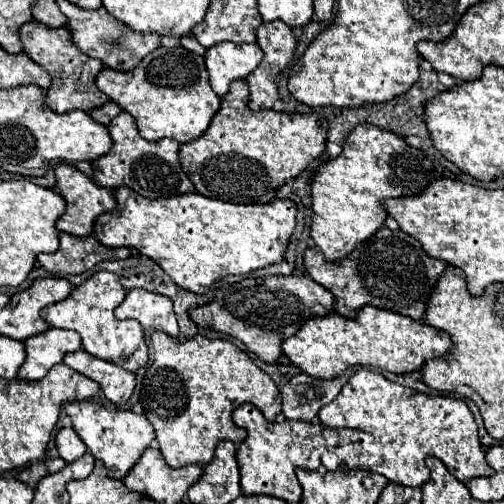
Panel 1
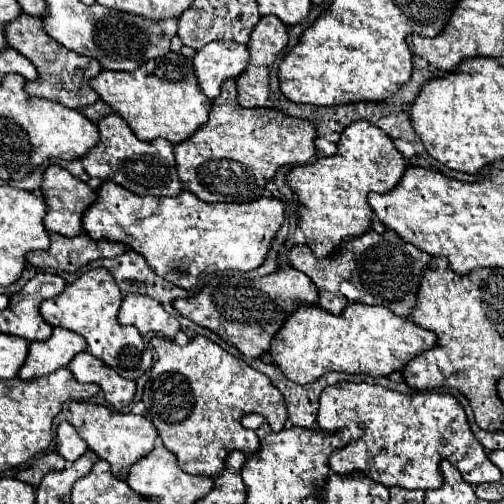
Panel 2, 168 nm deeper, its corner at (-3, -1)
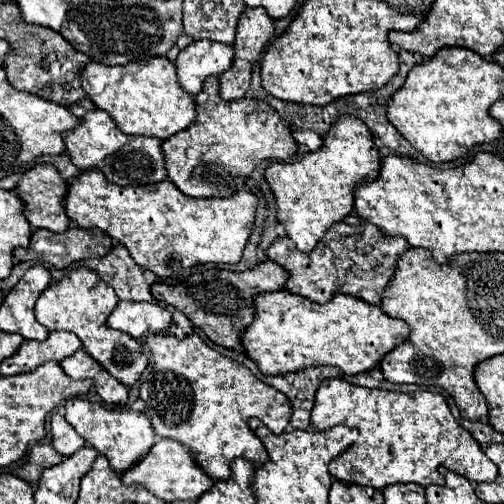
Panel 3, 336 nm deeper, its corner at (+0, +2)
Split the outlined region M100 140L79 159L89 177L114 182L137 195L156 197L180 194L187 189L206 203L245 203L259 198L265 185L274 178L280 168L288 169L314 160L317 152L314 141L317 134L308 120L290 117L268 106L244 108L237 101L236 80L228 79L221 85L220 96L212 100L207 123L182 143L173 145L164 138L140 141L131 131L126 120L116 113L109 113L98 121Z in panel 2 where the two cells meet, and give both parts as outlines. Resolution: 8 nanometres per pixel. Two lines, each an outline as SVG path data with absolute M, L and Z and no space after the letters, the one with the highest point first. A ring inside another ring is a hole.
M228 79L221 85L220 96L212 100L207 123L182 143L173 145L178 179L182 188L194 193L206 203L245 203L259 198L265 185L280 168L288 169L314 160L317 134L308 120L290 117L268 106L244 108L237 101L236 80Z
M109 113L98 121L100 140L79 159L89 177L114 182L137 195L156 197L180 194L183 190L178 179L173 144L164 138L140 141L131 131L126 120L116 113Z

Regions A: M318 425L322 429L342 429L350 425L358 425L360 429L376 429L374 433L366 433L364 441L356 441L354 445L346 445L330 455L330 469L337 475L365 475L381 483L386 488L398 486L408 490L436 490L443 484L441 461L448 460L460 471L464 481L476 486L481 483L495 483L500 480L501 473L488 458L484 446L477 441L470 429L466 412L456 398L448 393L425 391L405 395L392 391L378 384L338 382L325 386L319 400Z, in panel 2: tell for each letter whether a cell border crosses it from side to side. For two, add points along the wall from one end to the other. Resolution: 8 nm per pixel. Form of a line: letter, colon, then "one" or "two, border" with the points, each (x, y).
A: one

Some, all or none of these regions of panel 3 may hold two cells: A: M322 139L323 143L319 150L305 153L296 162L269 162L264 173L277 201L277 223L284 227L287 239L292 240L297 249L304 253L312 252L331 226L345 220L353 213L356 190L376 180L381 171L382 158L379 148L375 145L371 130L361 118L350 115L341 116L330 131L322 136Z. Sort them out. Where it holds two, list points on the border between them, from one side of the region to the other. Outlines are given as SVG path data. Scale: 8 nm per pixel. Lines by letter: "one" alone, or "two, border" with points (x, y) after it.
A: one

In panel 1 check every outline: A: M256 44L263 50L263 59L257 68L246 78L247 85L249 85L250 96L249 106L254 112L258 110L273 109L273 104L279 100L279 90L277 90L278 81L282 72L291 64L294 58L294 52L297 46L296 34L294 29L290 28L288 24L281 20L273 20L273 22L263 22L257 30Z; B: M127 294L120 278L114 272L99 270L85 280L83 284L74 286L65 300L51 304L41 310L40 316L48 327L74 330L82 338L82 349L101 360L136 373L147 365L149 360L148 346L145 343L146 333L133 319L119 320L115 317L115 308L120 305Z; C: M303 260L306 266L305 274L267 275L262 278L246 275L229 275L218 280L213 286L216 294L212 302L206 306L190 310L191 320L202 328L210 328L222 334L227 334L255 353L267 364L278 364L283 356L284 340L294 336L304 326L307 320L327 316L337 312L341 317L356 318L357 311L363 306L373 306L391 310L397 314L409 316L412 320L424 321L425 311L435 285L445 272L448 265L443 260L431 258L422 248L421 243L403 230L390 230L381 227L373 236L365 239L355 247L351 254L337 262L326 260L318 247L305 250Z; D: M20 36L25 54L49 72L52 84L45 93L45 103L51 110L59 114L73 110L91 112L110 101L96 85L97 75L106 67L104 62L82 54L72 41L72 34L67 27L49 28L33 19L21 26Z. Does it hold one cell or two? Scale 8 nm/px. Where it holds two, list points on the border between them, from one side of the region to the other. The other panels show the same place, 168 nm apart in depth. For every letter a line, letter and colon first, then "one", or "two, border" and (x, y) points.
A: one
B: one
C: two, border (306, 273), (332, 294), (334, 310)
D: one

